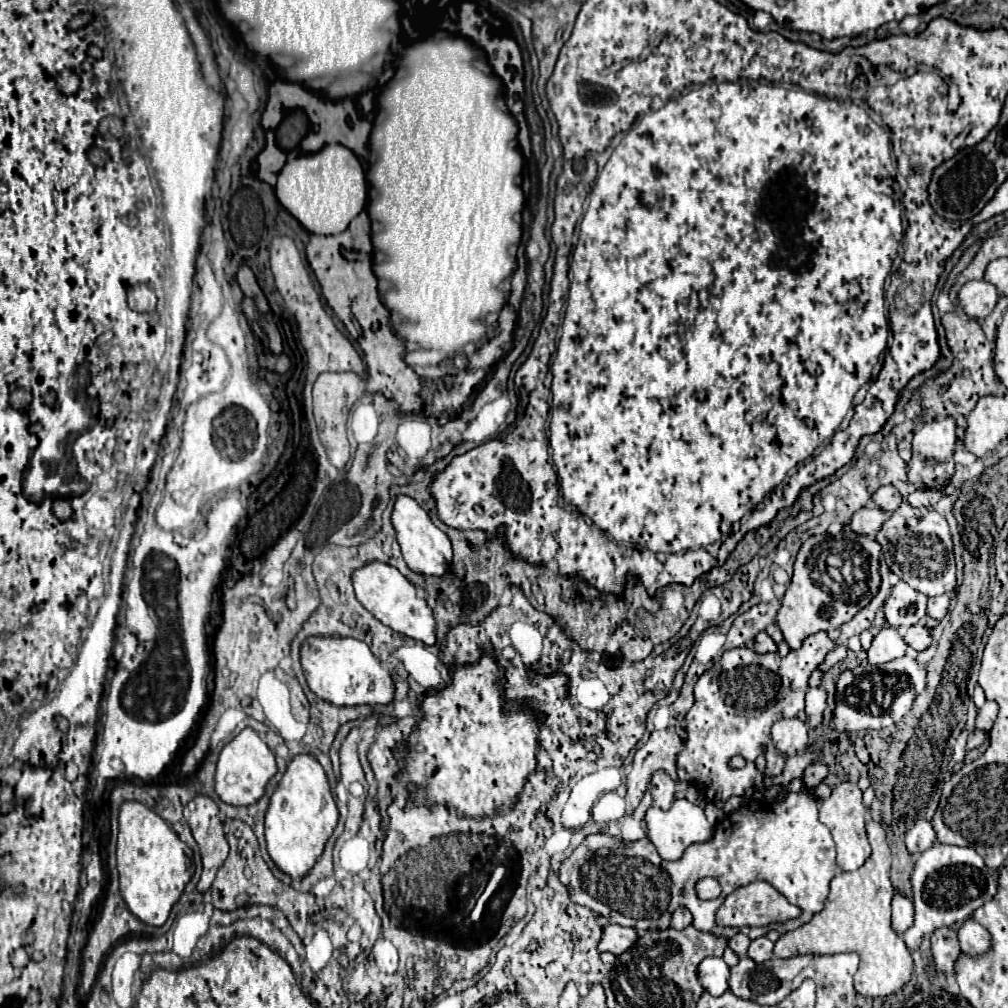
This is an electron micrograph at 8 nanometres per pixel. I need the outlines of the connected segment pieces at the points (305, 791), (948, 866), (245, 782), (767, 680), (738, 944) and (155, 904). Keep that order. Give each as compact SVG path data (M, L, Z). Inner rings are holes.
M297 755L289 763L277 791L271 795L271 803L267 809L265 839L269 857L291 879L303 879L321 859L325 843L337 827L337 819L339 811L333 801L323 767L311 755Z
M935 841L933 847L923 851L917 859L911 875L911 885L915 923L903 933L903 939L911 951L921 945L925 933L931 933L941 925L959 925L961 921L969 919L975 909L985 905L985 901L991 901L997 893L997 879L973 847L943 845L939 841Z
M245 727L233 741L229 741L219 755L217 775L215 775L215 791L227 805L247 807L255 805L263 795L271 777L277 773L275 755L269 751L265 741L251 729Z
M825 631L807 637L801 649L791 651L785 657L779 653L759 655L751 647L727 649L721 661L695 683L695 703L685 717L687 741L677 757L679 779L695 785L705 793L707 801L717 805L735 795L743 795L751 785L761 783L765 775L781 775L785 759L769 761L771 757L777 757L777 753L773 753L771 725L783 717L807 719L807 679L833 649L835 641L831 641ZM763 747L767 767L765 771L759 771L755 759ZM733 755L741 755L745 759L745 767L741 771L729 769L727 763Z
M737 933L737 935L729 941L729 949L731 949L731 951L735 951L735 953L741 957L741 955L745 955L745 953L747 953L749 943L751 943L751 939L749 939L745 933Z
M137 801L121 805L119 813L119 841L117 841L117 869L121 881L121 897L127 909L145 925L161 927L179 901L185 885L193 875L193 853L177 837L173 829L149 807Z

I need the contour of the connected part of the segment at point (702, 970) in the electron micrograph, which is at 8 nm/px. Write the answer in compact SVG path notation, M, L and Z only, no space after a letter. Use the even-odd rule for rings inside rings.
M707 957L699 965L699 983L713 997L729 991L729 965L723 957Z

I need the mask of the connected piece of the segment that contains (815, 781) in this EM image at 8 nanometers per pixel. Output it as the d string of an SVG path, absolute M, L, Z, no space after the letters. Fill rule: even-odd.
M813 763L805 769L803 773L803 781L809 789L815 789L817 785L821 785L825 781L825 777L829 775L829 767L825 763Z

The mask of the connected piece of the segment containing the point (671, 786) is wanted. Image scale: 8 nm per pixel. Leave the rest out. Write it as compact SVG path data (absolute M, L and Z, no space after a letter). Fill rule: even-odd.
M657 771L651 779L651 793L659 809L669 809L675 801L675 781L665 771Z

